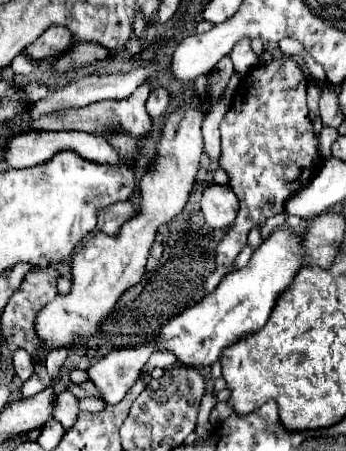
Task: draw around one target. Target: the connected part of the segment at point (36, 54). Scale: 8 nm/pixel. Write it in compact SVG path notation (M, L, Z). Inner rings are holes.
M54 25L48 27L34 43L30 43L30 47L26 47L26 53L34 61L44 61L62 55L66 47L70 47L70 43L72 43L72 33L66 31L66 27L62 25Z

